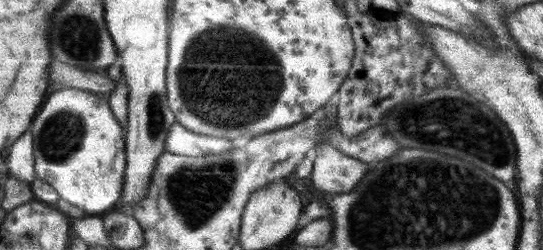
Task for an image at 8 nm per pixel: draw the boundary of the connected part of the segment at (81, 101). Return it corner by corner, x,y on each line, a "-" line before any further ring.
83,89
57,90
31,126
36,178
48,182
60,198
88,215
109,210
121,198
126,171
125,130
113,116
107,97

